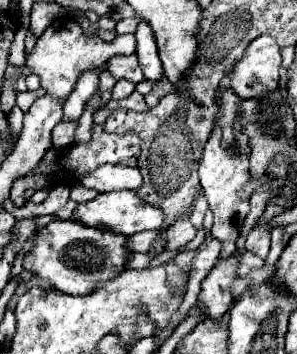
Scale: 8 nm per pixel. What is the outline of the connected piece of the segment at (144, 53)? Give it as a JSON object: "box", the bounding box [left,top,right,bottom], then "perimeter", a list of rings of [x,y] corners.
{"box":[135,22,163,80],"perimeter":[[[139,22],[135,38],[137,38],[137,58],[139,58],[139,64],[143,68],[145,78],[159,80],[163,74],[163,68],[161,68],[155,36],[151,34],[151,26],[147,26],[145,22]]]}

